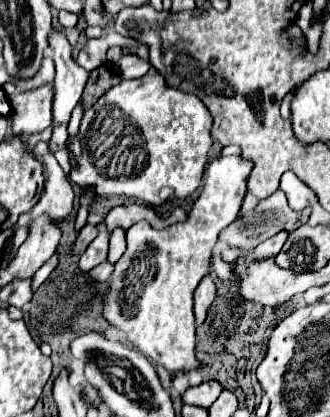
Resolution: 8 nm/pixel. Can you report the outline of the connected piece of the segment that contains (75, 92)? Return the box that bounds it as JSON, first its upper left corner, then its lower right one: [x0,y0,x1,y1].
[47,30,89,152]

